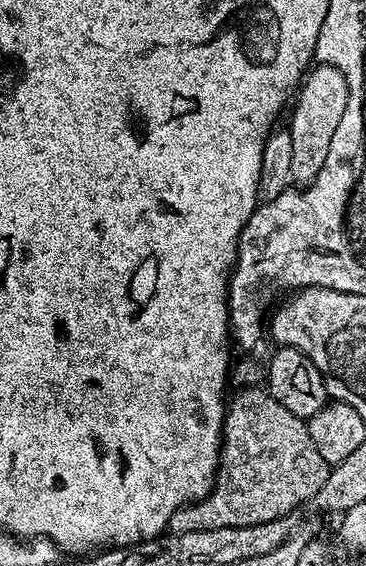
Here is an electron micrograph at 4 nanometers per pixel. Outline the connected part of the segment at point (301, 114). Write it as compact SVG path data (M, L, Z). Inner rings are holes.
M317 62L305 74L295 98L297 106L293 110L293 118L287 124L287 131L291 134L291 174L298 185L312 184L319 170L323 170L331 137L339 127L343 110L347 110L348 93L347 78L343 78L335 66Z

